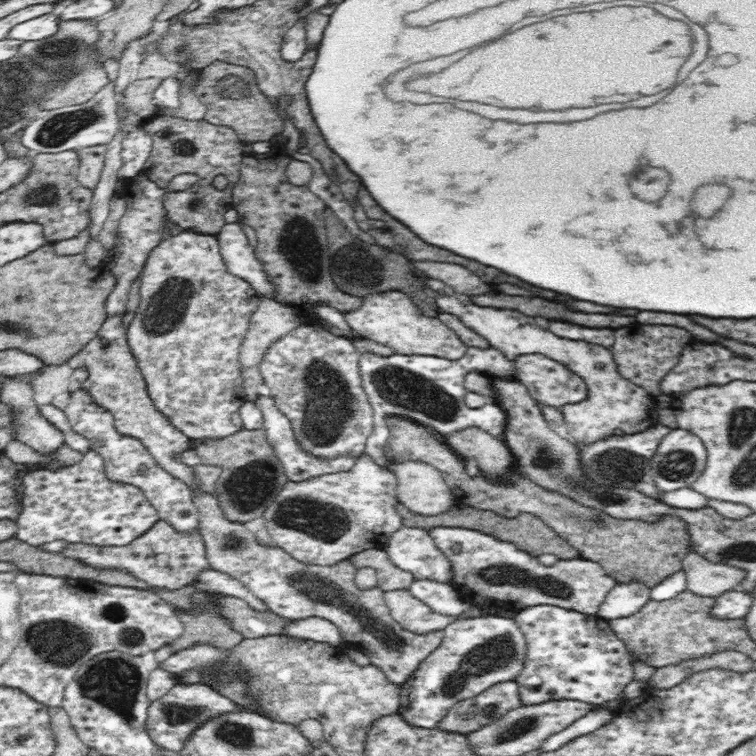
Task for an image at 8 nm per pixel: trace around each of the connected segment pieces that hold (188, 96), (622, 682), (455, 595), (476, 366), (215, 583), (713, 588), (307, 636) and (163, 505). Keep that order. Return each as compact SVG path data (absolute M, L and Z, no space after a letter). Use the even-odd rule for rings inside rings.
M190 74L184 82L180 82L180 104L178 108L164 108L162 104L158 106L158 114L160 116L172 116L172 118L184 118L184 120L204 120L206 118L206 112L208 112L208 106L200 102L200 98L192 92L192 84L190 82L196 82L198 80L198 74Z
M530 606L524 610L518 610L514 620L522 628L526 636L526 664L522 668L522 674L516 678L520 696L522 696L522 708L524 706L538 706L544 702L556 702L556 700L578 700L584 704L590 704L594 708L604 708L610 704L624 704L626 688L634 682L634 660L628 654L624 642L616 636L610 622L596 616L572 612L568 608L560 606Z
M414 580L410 588L412 596L422 600L430 610L442 614L442 616L466 616L466 610L470 602L450 584L440 584L432 580Z
M468 348L462 358L456 362L448 358L436 356L412 356L412 354L392 354L392 356L378 356L366 352L360 356L360 376L368 400L372 404L380 404L376 408L382 414L394 414L398 418L408 418L420 426L428 426L438 436L446 438L454 432L462 432L466 428L486 430L488 434L502 438L506 428L506 412L490 402L478 410L472 410L466 404L466 374L486 374L494 378L512 380L516 370L516 360L504 356L504 352L496 348Z
M208 568L208 570L198 572L198 578L190 586L198 588L198 590L204 590L204 592L214 592L214 594L222 594L222 596L242 598L256 612L270 612L270 606L264 600L260 600L254 594L250 594L250 590L240 580L236 580L236 578L228 576L228 574L222 574L218 570L210 570Z
M690 552L682 560L682 572L686 574L688 590L704 598L718 598L738 588L738 584L746 578L746 572L742 568L710 562L694 552Z
M308 618L308 620L298 620L298 622L288 622L286 626L282 626L280 636L322 642L322 644L330 644L334 648L344 642L336 624L332 624L324 618Z
M78 390L74 394L66 392L66 394L58 396L52 404L66 414L68 424L72 426L72 430L78 432L78 434L82 434L82 436L86 436L90 440L90 448L96 450L104 458L106 474L108 474L110 480L132 484L132 486L144 490L146 498L158 510L160 520L168 522L178 532L194 532L194 530L200 532L198 506L196 506L196 498L192 496L192 490L188 488L188 484L180 482L176 476L172 476L164 468L160 468L158 462L156 462L156 458L142 444L142 440L138 440L134 436L120 434L118 428L116 428L114 416L106 408L94 404L86 390Z

